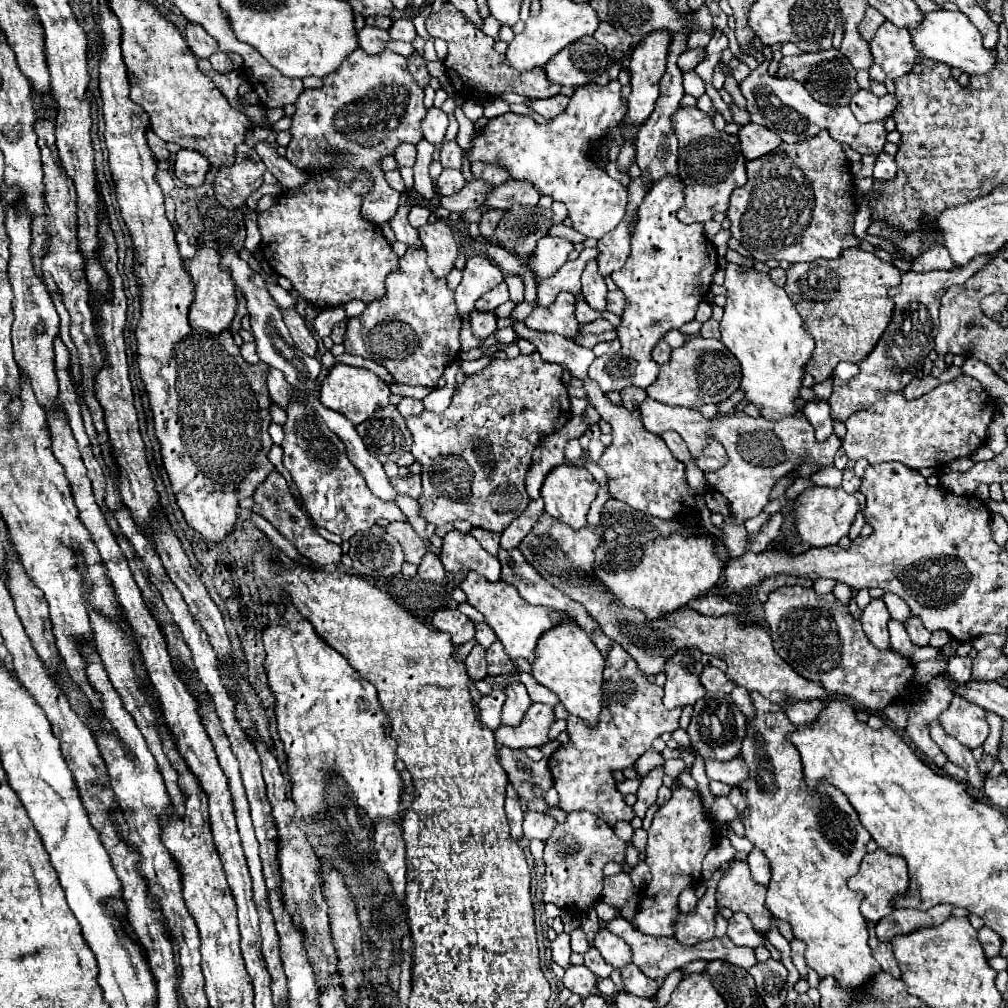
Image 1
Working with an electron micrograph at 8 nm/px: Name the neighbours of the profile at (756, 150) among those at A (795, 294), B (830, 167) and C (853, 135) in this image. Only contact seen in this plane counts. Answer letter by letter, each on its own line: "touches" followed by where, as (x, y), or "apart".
A: apart
B: touches (765, 154)
C: touches (769, 129)

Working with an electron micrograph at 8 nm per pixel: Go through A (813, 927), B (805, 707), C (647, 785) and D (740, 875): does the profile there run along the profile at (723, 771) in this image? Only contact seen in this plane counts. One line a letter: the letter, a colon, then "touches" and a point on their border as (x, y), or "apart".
A: touches (747, 769)
B: apart
C: apart
D: apart

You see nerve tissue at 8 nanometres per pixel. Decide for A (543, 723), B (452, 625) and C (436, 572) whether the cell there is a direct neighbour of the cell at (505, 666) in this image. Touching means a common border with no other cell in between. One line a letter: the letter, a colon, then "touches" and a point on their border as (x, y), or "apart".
A: apart
B: apart
C: apart

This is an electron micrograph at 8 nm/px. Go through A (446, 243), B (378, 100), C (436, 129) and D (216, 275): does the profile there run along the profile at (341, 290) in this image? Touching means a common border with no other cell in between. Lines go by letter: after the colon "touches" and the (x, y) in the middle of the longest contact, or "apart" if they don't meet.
A: apart
B: touches (350, 183)
C: apart
D: apart

